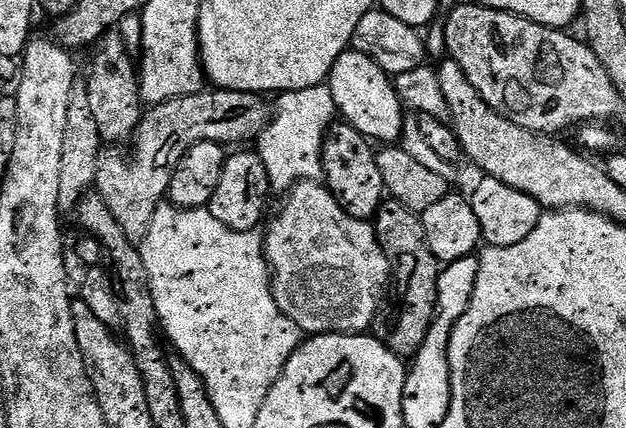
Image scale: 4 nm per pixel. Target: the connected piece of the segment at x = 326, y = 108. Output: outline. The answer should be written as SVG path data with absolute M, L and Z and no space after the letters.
M327 87L282 93L276 101L275 112L270 116L267 128L257 138L255 149L261 154L263 167L267 167L272 192L285 195L298 181L316 181L322 176L321 152L338 112Z

